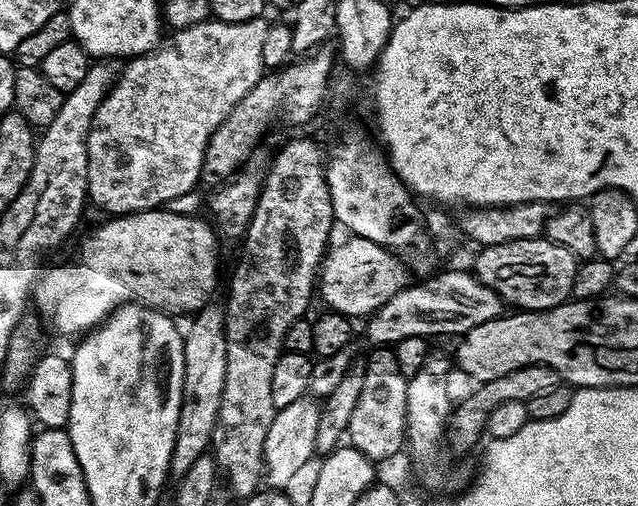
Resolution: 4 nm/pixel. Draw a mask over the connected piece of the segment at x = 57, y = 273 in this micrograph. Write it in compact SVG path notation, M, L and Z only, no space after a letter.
M155 209L153 211L135 211L128 215L120 215L117 217L107 218L107 223L102 223L86 240L82 243L82 252L78 255L75 263L62 263L59 267L54 267L51 271L43 270L40 278L37 280L36 286L32 291L32 303L38 306L39 311L46 317L47 321L55 327L62 335L78 335L89 333L102 322L107 319L117 307L121 307L124 303L145 303L146 306L155 308L159 311L167 313L194 313L199 307L205 307L211 302L214 286L218 283L218 243L219 236L216 234L215 228L209 222L206 223L202 219L198 219L197 214L181 215L169 209Z

